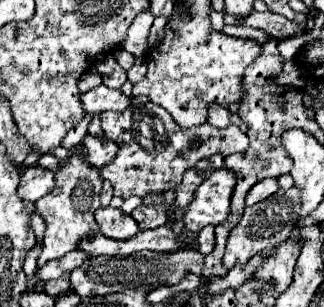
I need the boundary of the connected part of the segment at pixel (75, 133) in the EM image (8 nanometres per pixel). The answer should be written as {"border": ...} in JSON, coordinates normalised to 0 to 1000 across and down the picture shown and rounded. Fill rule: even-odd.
{"border":[[[265,368],[259,375],[259,388],[198,446],[198,459],[191,459],[191,479],[204,479],[204,485],[228,485],[228,479],[241,479],[247,472],[247,459],[265,446],[265,433],[272,433],[272,401],[284,394],[284,375],[278,368]]]}

